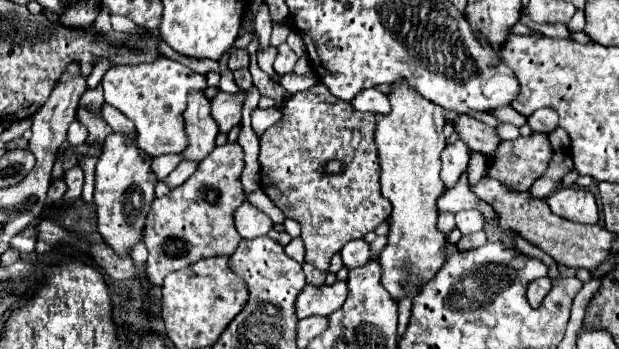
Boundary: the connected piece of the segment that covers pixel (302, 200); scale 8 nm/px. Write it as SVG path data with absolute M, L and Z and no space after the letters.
M321 82L305 92L289 96L279 108L283 114L281 120L267 128L259 140L261 188L287 218L301 224L305 262L313 264L317 270L327 270L331 256L337 254L343 244L373 232L391 214L391 204L379 192L381 170L377 146L371 136L371 114L359 112L351 106L351 102L331 96Z

